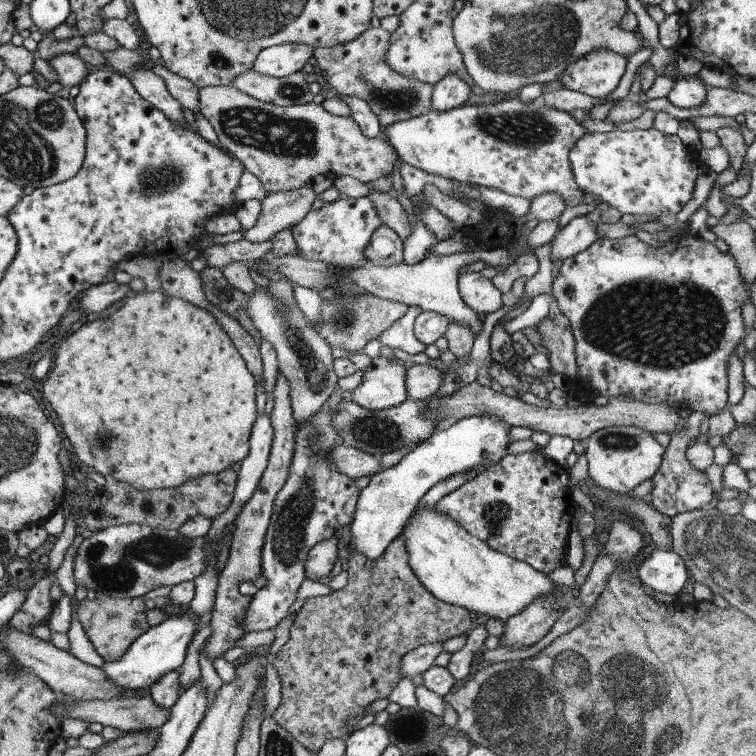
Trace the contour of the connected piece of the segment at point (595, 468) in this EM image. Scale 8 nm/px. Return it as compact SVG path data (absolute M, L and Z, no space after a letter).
M633 426L599 429L586 440L586 474L597 487L617 494L631 494L643 480L649 480L659 468L664 449L648 432Z

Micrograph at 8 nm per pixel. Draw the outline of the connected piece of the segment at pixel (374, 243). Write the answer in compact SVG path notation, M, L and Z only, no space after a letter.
M379 225L373 230L373 234L363 250L363 256L367 262L374 265L397 266L403 260L401 248L402 240L399 236L387 226Z

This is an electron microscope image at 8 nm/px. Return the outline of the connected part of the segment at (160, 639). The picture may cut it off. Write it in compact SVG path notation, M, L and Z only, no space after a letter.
M187 607L181 614L173 614L163 622L149 627L137 640L131 642L121 658L115 662L104 662L100 669L105 678L125 688L125 691L139 692L151 688L161 676L180 668L187 652L187 644L191 644L191 636L195 636L195 622L195 612Z

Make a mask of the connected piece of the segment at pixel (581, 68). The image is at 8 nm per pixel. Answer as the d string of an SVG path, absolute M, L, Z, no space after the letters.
M608 49L590 51L559 74L561 88L599 100L607 98L619 84L625 63L625 57Z

